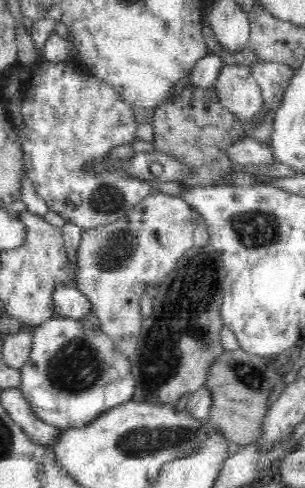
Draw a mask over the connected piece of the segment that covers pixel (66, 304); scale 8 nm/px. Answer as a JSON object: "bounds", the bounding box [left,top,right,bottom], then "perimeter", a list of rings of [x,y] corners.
{"bounds":[53,284,92,320],"perimeter":[[[59,284],[53,295],[55,316],[82,320],[92,314],[92,302],[79,292],[76,284]]]}

